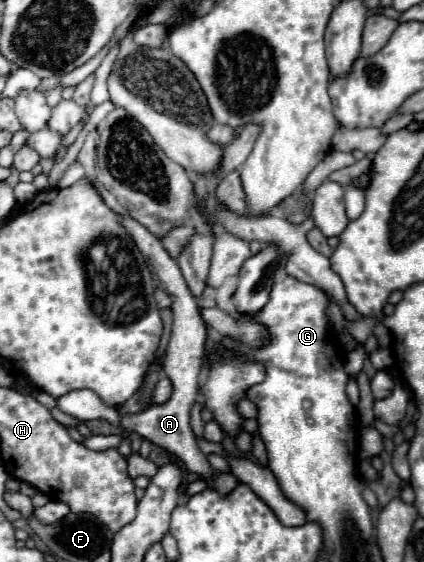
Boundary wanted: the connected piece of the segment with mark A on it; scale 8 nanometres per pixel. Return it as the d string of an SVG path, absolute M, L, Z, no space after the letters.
M120 216L120 222L124 226L124 230L134 238L138 250L142 252L142 256L146 258L150 272L154 276L154 280L158 282L158 286L170 294L172 298L172 312L174 312L174 326L172 326L172 338L170 344L166 348L166 358L164 358L164 374L170 378L172 382L172 396L168 402L164 404L152 404L146 410L138 412L138 414L130 414L122 420L122 426L126 430L138 432L140 436L148 438L152 444L160 446L162 450L168 450L170 454L178 456L188 472L194 472L200 476L200 480L204 480L208 484L208 488L216 490L218 494L226 496L230 494L230 490L234 490L238 486L238 480L234 478L234 474L224 474L218 472L216 468L212 468L212 464L208 462L208 458L200 452L198 444L196 444L196 436L190 428L190 406L196 400L198 394L198 378L200 378L200 370L204 364L204 340L206 340L206 322L200 314L200 308L196 304L196 298L190 294L186 280L182 278L182 272L178 270L178 264L168 256L166 248L162 246L162 242L150 234L140 222L132 220L130 216Z

